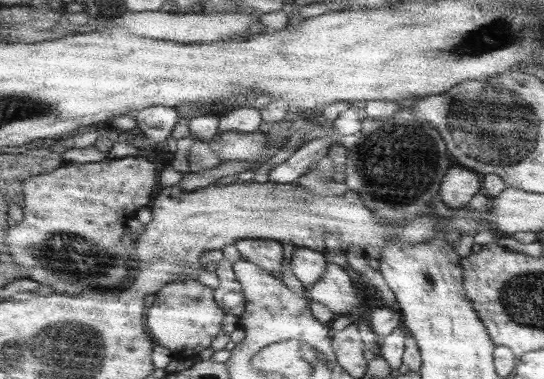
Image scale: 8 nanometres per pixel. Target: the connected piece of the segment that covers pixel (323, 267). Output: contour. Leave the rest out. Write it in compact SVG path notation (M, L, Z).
M295 248L289 264L291 264L295 276L307 288L311 288L317 282L323 282L331 262L327 260L325 252L317 252L317 250L311 250L311 248Z

